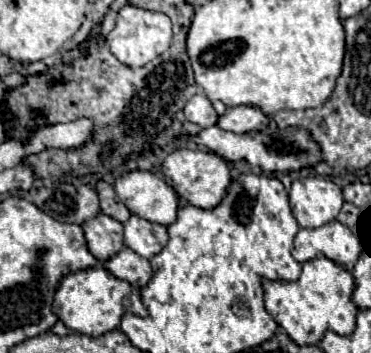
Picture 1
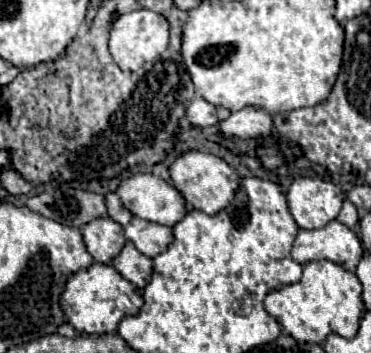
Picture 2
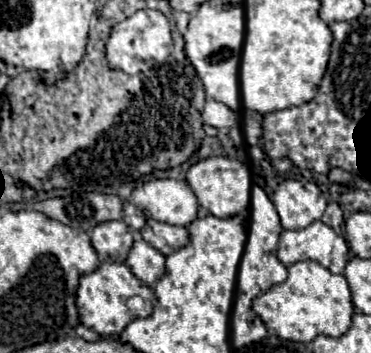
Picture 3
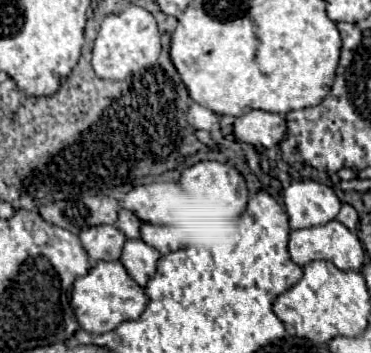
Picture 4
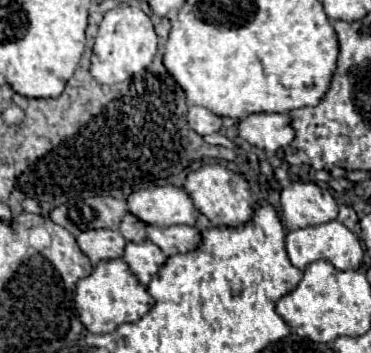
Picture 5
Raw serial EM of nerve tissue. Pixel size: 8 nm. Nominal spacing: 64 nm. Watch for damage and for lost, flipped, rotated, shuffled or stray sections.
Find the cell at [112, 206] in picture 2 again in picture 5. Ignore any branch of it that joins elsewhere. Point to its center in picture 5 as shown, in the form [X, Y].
[134, 230]

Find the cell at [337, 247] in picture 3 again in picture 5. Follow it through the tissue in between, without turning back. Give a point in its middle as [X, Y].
[333, 242]

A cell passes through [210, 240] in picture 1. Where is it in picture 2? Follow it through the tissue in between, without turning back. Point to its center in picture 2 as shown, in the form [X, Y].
[205, 307]

